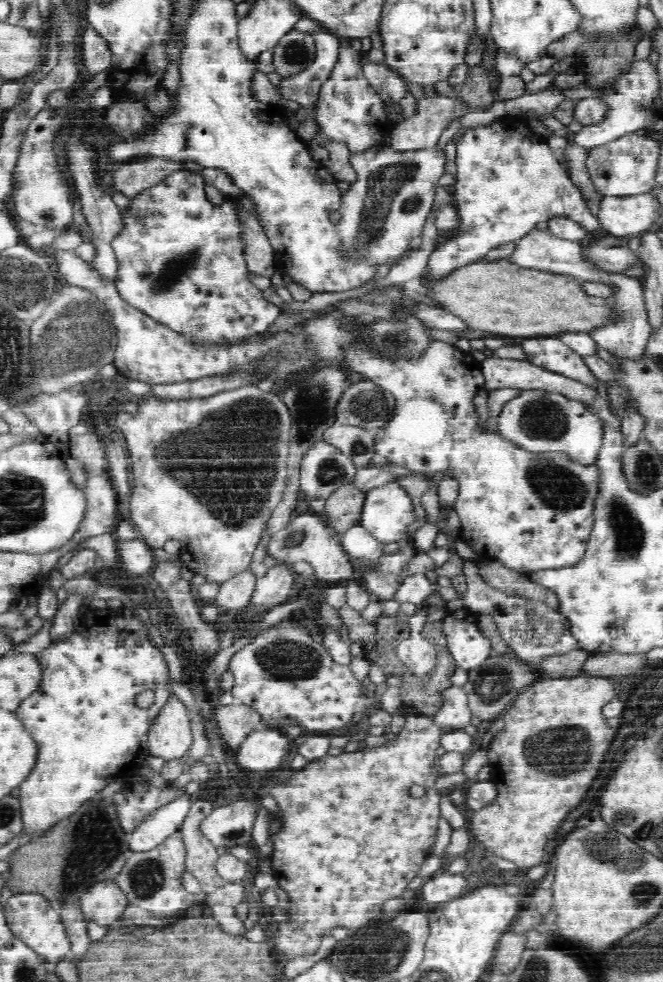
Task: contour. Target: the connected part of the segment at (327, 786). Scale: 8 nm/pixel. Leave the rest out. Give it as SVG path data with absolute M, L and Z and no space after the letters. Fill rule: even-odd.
M416 712L409 713L405 725L401 728L401 732L397 734L396 739L388 740L386 744L381 746L367 747L364 752L324 754L320 758L314 758L304 768L290 768L286 780L276 782L276 786L270 792L266 792L278 802L278 808L280 808L278 815L282 815L286 819L286 824L280 830L280 834L271 839L273 852L270 854L273 874L278 880L278 886L286 891L291 903L291 910L287 912L290 918L288 918L287 923L279 924L279 935L275 938L277 944L274 952L278 960L286 960L292 955L316 952L318 950L318 942L321 942L321 936L330 934L330 932L322 932L322 930L330 930L336 924L342 924L346 928L362 928L366 922L370 922L370 920L374 920L374 918L378 918L382 914L382 906L384 906L384 902L388 898L394 898L394 896L402 894L412 884L412 880L418 874L421 874L423 865L429 855L428 852L432 850L432 846L436 842L437 824L441 816L441 810L439 809L440 793L434 788L434 782L439 776L436 768L434 768L434 762L436 762L437 758L436 750L441 745L442 736L446 731L446 729L438 726L431 716ZM416 784L421 786L422 792L418 796L412 796L410 788L416 786Z

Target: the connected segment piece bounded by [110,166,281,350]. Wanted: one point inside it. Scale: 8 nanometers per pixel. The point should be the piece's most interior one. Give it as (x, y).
(180, 261)

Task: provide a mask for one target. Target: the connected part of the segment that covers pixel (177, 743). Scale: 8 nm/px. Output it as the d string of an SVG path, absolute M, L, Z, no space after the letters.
M170 692L158 714L150 721L147 738L150 754L164 760L182 756L191 745L190 721L188 706L180 696Z

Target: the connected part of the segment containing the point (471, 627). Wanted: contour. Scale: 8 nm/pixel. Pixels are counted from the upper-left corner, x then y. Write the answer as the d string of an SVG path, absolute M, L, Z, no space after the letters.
M462 608L447 612L440 621L457 667L470 672L491 657L490 638L480 628L477 614Z

